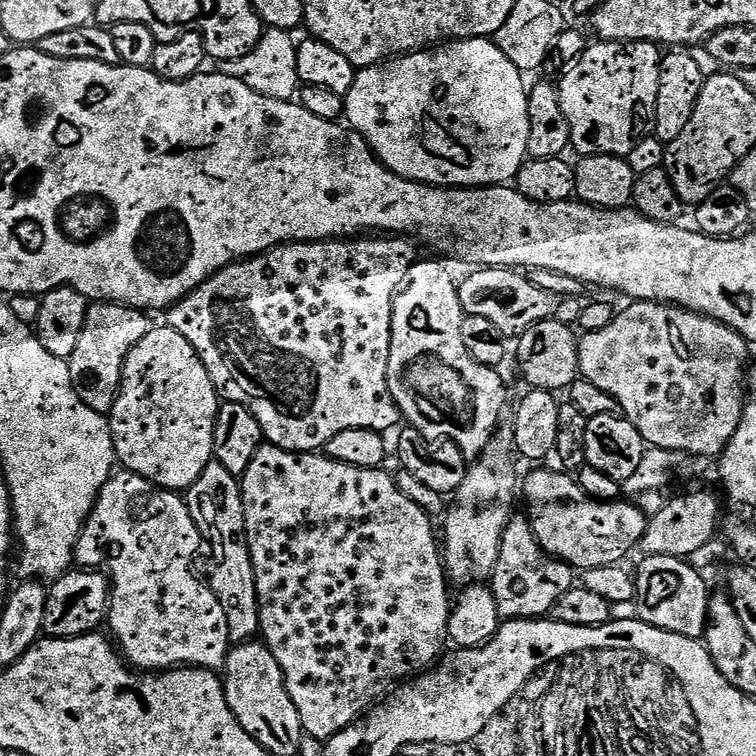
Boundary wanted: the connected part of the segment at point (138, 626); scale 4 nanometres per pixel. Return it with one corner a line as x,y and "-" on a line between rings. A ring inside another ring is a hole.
127,470
117,471
106,482
106,486
100,491
100,497
96,500
96,505
87,522
76,537
76,559
75,563
84,570
99,570
105,573
112,582
112,603
108,606
108,619
106,621
107,631
111,639
118,645
119,651
133,669
144,674
154,672
167,672
170,668
207,668
209,670
223,669
228,663
228,654
233,647
230,638
230,630
226,626
226,610
222,610
222,602
213,594
211,587
204,584
192,573
192,563
196,560
196,555
202,549
202,537
194,518
190,518
188,501
181,493
169,492
166,488
159,488
157,484
151,484
146,478

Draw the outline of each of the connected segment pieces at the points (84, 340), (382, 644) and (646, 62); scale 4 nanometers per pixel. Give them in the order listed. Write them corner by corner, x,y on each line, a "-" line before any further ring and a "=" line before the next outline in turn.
89,303
86,322
78,346
74,346
74,354
68,360
68,369
78,398
82,398
90,410
111,413
120,393
126,358
150,330
150,323
144,316
147,315
141,309
128,308
125,304
=
265,442
260,445
258,454
254,454
250,466
246,468
246,474
239,477
244,507
244,537
248,540
248,553
252,559
260,607
259,635
274,654
278,666
282,666
286,690
298,710
305,733
321,742
328,741
330,737
356,723
385,698
391,697
401,684
429,671
441,659
440,651
449,639
450,580
446,575
437,529
436,532
432,529
433,517
402,494
392,472
384,471
383,467
346,466
337,460
331,460
326,454
287,452
=
639,40
629,44
592,42
580,59
559,77
558,91
562,114
570,126
570,148
574,153
586,156
618,156
626,158
638,142
649,135
656,118
658,106
658,74
660,73
661,49
655,44

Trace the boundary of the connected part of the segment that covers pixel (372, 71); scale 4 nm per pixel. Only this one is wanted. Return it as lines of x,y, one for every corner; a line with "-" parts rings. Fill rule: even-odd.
475,36
469,40
450,40
441,43
439,46
429,46
419,52
410,52
403,56
397,56
391,60
385,60
382,64
371,64
368,68
361,68
356,73
354,78
354,86
350,86
347,96
344,97
344,116
346,117
347,127
351,128
353,132
369,144
372,148
372,153
382,161
388,169
392,172
397,172
402,178
407,180
416,180
420,184
430,184
442,188
482,188
485,186
504,186
509,182
515,181
518,170
524,164
525,160
529,159
528,143
530,142
530,114
528,113
528,94
529,89
524,88
524,80
526,80
525,73
518,70
518,66
514,66
514,62
510,62
510,58
506,58
506,54
502,54
502,50
498,47
495,39
485,38
482,36

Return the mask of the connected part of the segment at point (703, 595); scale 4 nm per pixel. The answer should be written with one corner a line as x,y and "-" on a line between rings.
644,556
641,559
640,569
635,569
636,599
640,604
639,619
645,620
650,626
661,628
674,634
682,634
691,640
700,640
708,630
708,602
710,591
708,584
703,580
697,569
688,565
687,559
678,556

